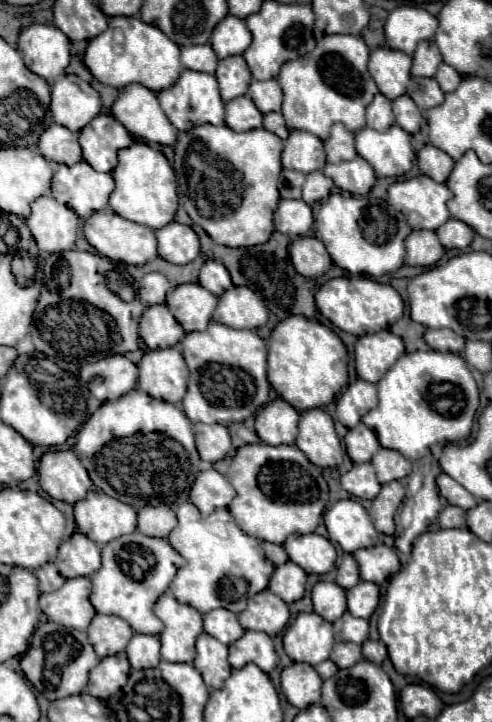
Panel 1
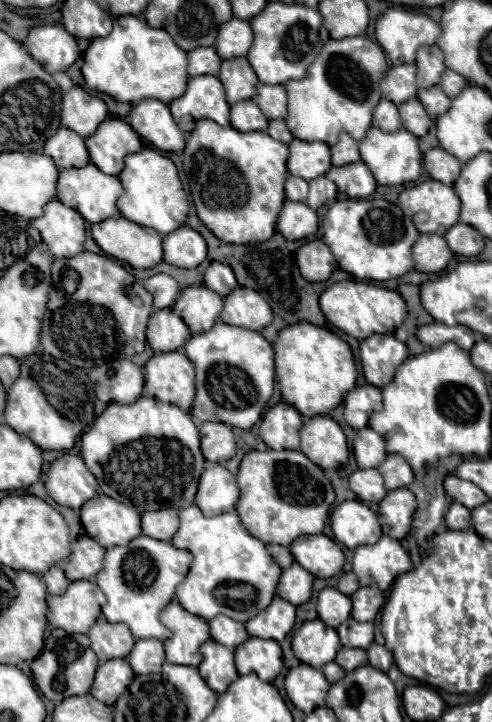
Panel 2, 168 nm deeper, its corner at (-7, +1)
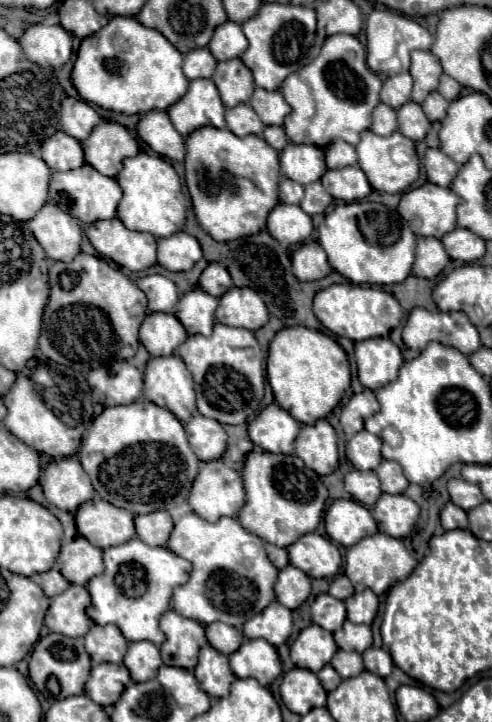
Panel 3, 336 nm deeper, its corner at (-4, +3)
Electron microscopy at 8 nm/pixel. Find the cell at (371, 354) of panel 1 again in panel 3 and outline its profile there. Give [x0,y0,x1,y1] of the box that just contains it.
[356,337,404,391]

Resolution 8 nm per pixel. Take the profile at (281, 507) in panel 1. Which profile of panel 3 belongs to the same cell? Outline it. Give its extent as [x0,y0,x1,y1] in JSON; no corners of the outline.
[238,451,328,547]

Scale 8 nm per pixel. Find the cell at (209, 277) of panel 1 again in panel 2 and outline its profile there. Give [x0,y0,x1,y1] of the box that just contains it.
[203,261,239,297]

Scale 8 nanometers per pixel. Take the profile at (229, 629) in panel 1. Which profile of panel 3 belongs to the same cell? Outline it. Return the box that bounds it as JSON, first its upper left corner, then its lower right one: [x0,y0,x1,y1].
[206,623,244,655]

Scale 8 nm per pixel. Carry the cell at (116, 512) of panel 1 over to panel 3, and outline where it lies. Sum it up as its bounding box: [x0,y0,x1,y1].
[76,497,136,549]

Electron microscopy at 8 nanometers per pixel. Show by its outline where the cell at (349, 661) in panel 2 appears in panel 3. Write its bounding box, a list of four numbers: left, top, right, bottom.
[330,649,364,679]

